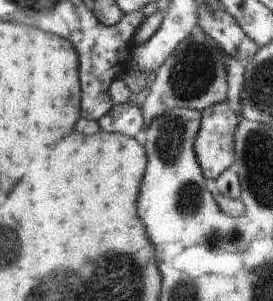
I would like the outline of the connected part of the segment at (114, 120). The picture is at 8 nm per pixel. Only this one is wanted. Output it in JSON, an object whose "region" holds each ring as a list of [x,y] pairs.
{"region":[[[132,101],[125,104],[113,104],[112,109],[107,111],[106,115],[103,115],[97,122],[104,132],[116,132],[131,138],[141,138],[144,134],[142,110]]]}

